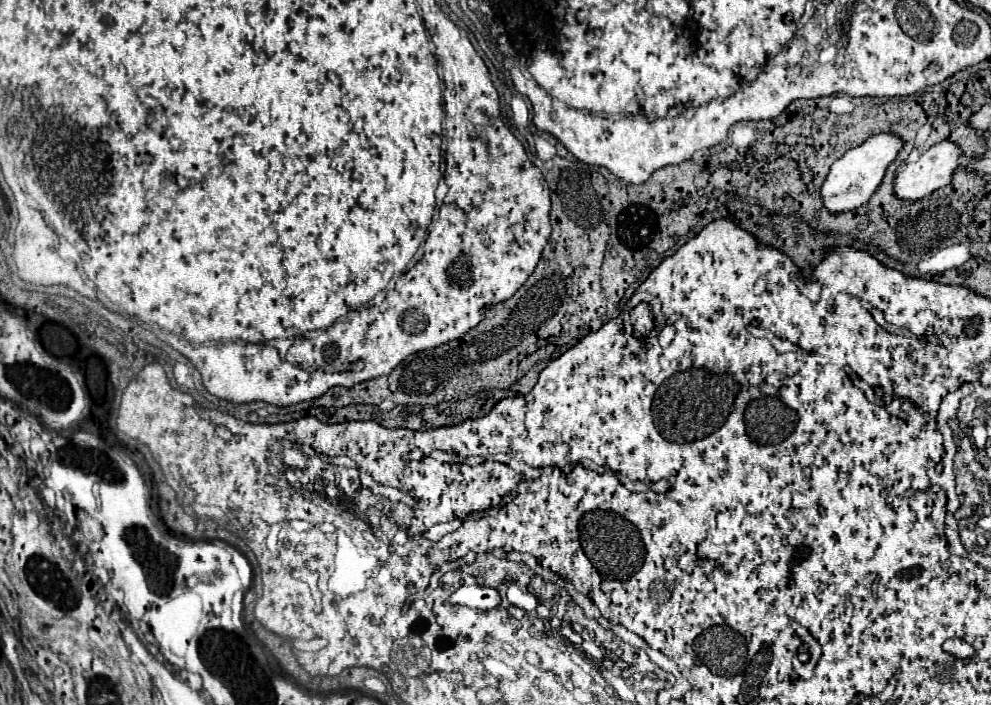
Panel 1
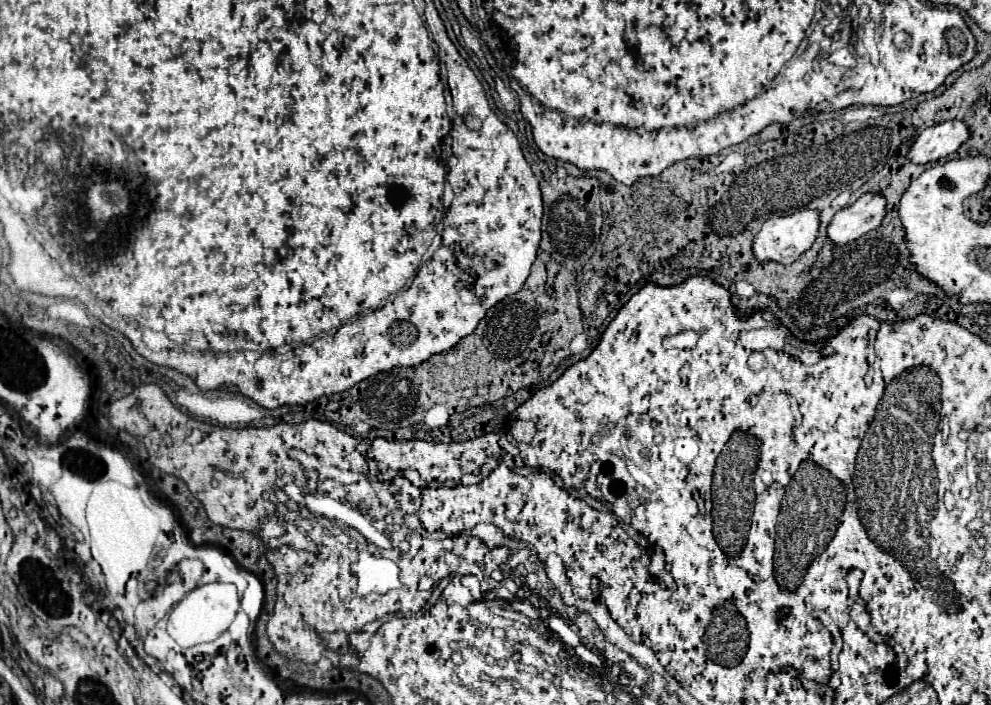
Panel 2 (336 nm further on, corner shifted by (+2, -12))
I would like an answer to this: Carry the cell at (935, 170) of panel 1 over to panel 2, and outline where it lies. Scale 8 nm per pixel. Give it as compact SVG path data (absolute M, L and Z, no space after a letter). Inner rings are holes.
M864 194L854 204L836 212L832 224L828 226L830 242L844 246L860 236L876 230L886 214L886 198L882 194Z

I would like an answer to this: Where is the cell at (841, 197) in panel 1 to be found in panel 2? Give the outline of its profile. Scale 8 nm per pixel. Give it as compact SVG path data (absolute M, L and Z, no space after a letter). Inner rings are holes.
M800 210L790 216L774 216L764 222L762 230L754 238L754 256L762 260L772 260L780 264L792 264L796 262L812 244L816 242L818 236L818 226L820 226L820 212L816 210Z

